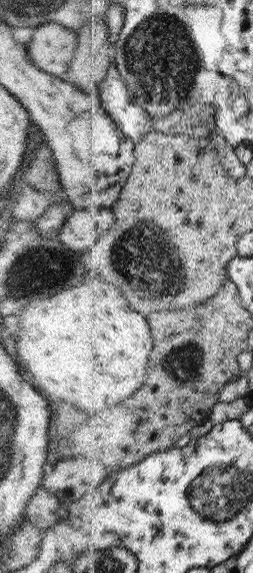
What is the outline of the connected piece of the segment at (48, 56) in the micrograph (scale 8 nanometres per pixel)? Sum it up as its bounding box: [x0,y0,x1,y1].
[27,21,77,77]

